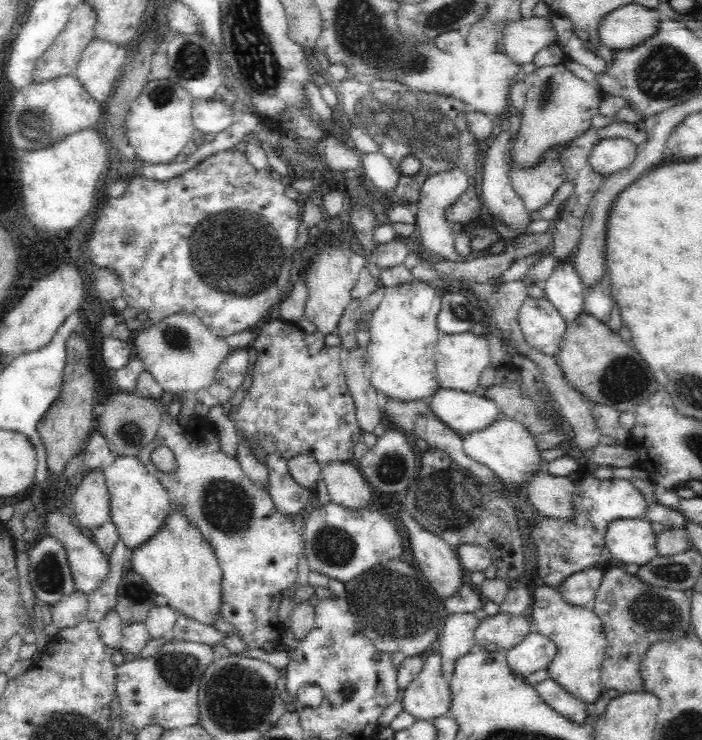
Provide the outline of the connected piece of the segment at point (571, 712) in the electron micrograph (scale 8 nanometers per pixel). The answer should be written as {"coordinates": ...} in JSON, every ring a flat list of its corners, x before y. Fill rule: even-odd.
{"coordinates":[[548,678,538,682,534,686,539,698,552,709,558,711,563,717,572,722,582,724,588,720,589,713,592,712,588,705,578,698,575,698,565,688,562,688,558,682]]}

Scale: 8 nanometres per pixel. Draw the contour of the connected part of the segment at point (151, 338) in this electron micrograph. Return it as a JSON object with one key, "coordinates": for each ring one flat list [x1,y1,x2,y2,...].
{"coordinates":[[176,312,163,317,160,322,152,323,148,328,140,328,132,334,134,355,146,364,146,370,162,386,164,392,191,395,216,380,218,366,224,362,232,348,225,338,212,334,203,322,193,314]]}

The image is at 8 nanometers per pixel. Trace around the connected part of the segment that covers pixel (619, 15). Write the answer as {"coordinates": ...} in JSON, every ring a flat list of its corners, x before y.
{"coordinates":[[631,3,606,14,598,26,604,46,614,50,632,50,658,32,660,20,657,10]]}

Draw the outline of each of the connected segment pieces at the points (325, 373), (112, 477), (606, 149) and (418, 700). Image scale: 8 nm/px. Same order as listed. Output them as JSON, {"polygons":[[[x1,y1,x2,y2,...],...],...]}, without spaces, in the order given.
{"polygons":[[[279,318,268,322,266,326,260,330,258,338,255,338,252,342,251,350,253,354,253,361,251,363,251,370,249,371,248,378,252,381,252,385,248,390,246,390,246,394,238,406,238,410,236,412,232,411,232,413,228,415,228,418,233,421,235,429,238,433,243,432,243,434,247,437,248,442,250,437,258,439,258,443,265,453,270,454,270,452,278,452,283,458,286,459,293,458,298,454,311,455,316,458,316,461,321,466,326,466,326,464,330,464,330,462,334,462,334,460,348,462,353,461,354,448,358,442,362,441,363,431,358,425,356,405,354,405,352,393,350,393,350,389,348,388,345,372,342,371,342,368,340,368,340,352,342,352,341,347,326,345,324,343,324,338,325,335,319,333,318,331,307,334,304,333,304,331,302,331,297,324,289,321,283,321]],[[118,456,109,467,102,469,110,496,111,521,116,525,119,539,131,551,146,544,166,522,172,509,170,496,164,486,134,456]],[[606,138,592,149,589,163,594,172,603,177,630,166,635,159,637,145,627,138]],[[435,651,426,656,420,674,404,688,402,710,417,719,432,721,449,715,450,704,452,696,442,674,442,655]]]}

